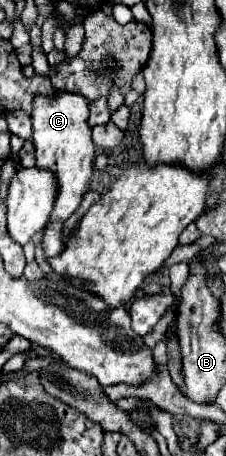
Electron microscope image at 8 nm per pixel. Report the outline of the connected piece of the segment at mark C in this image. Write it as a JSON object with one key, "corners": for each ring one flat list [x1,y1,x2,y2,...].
{"corners":[[57,92,57,98,35,98,33,102,33,146,37,156,37,166,47,168,55,182,57,182,57,200,55,208,49,216,45,234,43,234,43,250,45,260,59,256,65,250,63,242,63,224,79,208,83,196,91,190,93,184,93,160,95,160,95,146,91,140,91,128,87,126,89,118,89,102,79,94]]}

